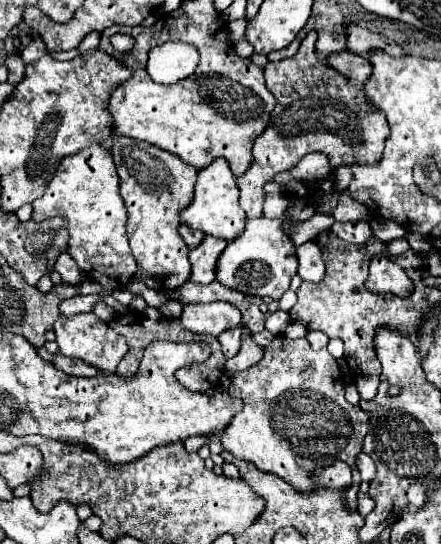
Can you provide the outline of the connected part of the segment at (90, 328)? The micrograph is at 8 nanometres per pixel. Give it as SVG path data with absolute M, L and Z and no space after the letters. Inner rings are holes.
M93 311L89 313L79 313L73 317L65 317L59 315L57 323L53 325L53 331L57 335L57 345L59 345L59 353L65 357L75 357L81 359L93 367L97 367L103 373L115 373L117 363L123 359L123 355L127 353L127 343L125 339L113 331L113 327L109 327L107 321L95 317Z

